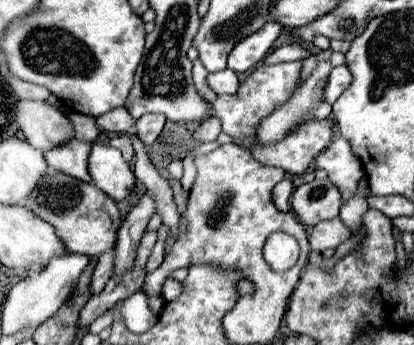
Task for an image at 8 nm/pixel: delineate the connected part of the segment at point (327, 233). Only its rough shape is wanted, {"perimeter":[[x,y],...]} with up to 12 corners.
{"perimeter":[[340,218],[316,224],[308,242],[314,252],[336,248],[350,230]]}

